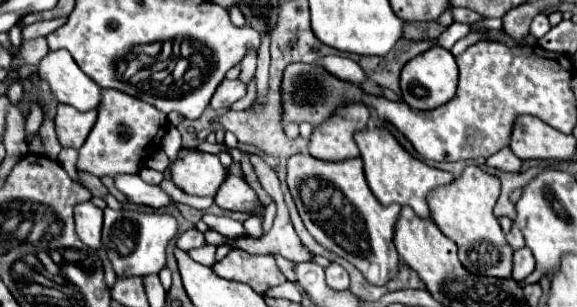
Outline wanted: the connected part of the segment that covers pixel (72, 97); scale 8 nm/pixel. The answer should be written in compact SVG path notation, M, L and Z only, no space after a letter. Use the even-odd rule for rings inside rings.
M49 51L39 63L37 63L39 75L45 83L49 83L53 95L57 101L77 107L79 111L99 109L101 91L99 85L93 83L79 67L73 63L73 57L69 51Z

